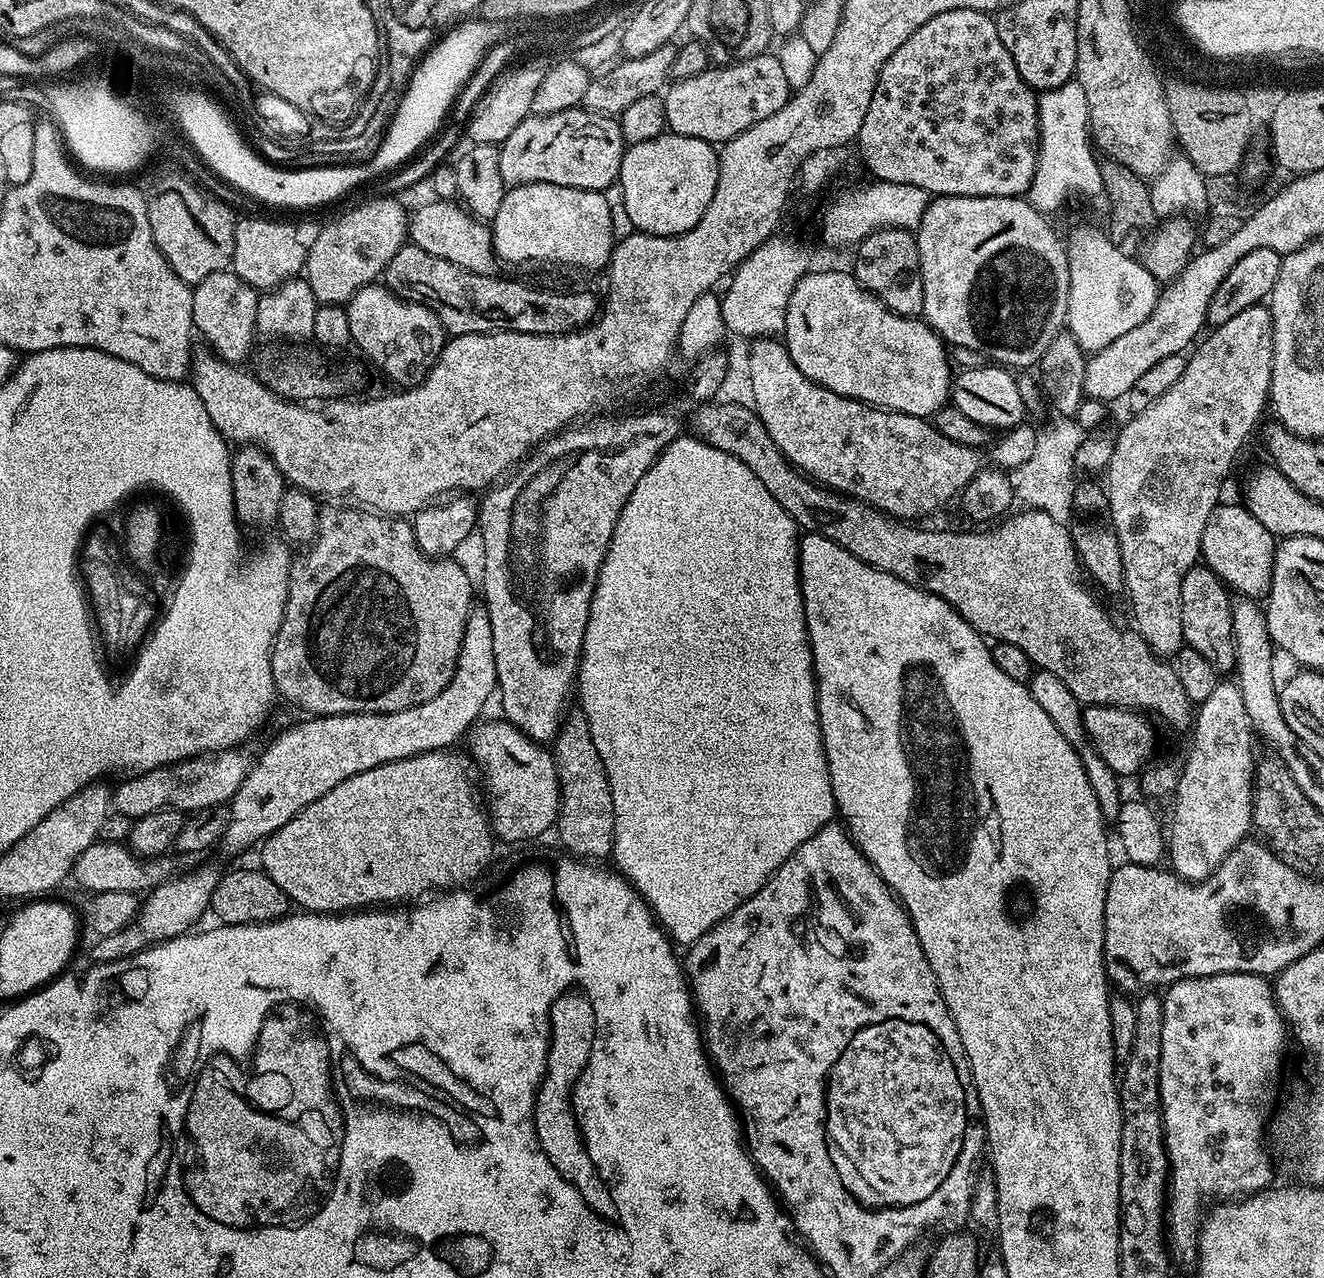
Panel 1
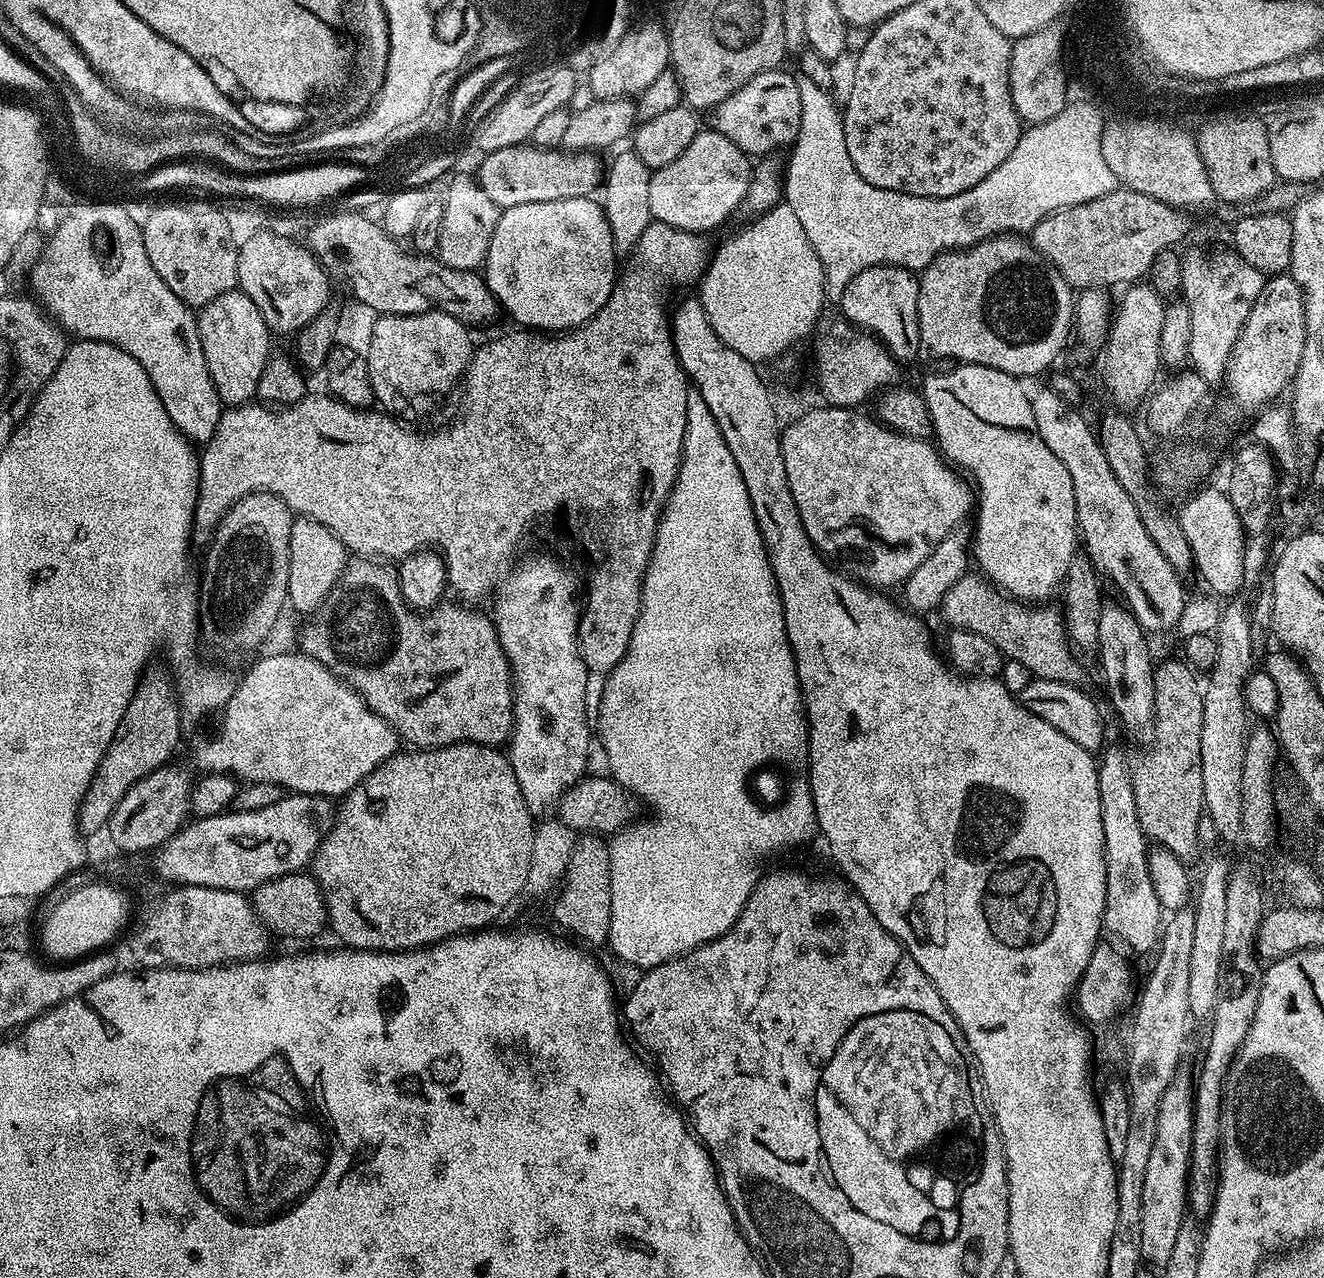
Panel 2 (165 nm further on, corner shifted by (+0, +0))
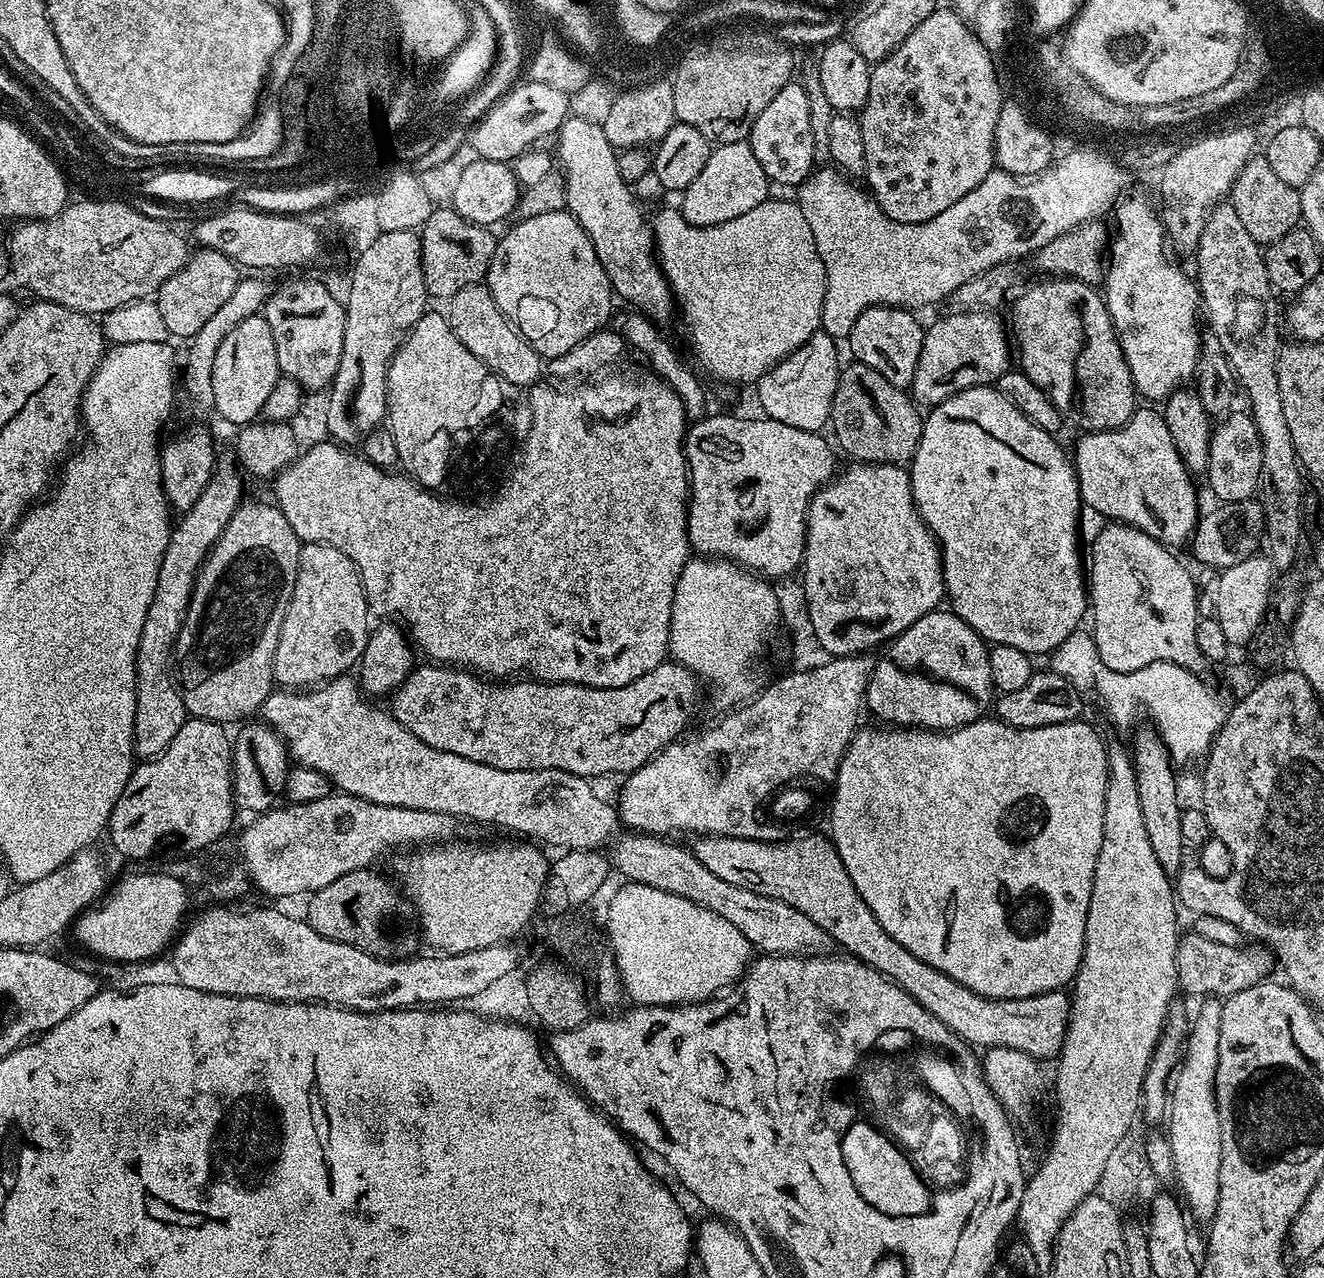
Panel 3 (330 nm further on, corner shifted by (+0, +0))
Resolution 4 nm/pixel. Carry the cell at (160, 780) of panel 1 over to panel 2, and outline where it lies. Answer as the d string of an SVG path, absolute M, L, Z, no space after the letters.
M293 650L293 652L276 652L273 656L261 655L255 661L256 665L244 676L244 681L239 681L238 687L233 691L232 697L222 709L224 721L220 724L220 733L213 738L209 744L204 744L196 752L196 764L205 773L221 772L227 776L235 776L237 781L247 782L249 785L258 783L274 783L281 786L292 794L301 796L323 796L325 798L343 798L355 788L363 785L364 779L382 764L388 763L393 756L397 755L398 737L396 731L378 714L374 714L366 706L366 702L350 686L346 686L326 666L307 656L304 652Z

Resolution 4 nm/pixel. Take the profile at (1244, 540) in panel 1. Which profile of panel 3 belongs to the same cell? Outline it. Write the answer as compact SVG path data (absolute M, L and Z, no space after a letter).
M1152 406L1137 407L1136 412L1122 425L1121 428L1114 430L1102 430L1101 432L1084 432L1081 440L1076 444L1076 456L1074 452L1074 467L1076 470L1076 481L1080 487L1080 498L1085 509L1093 508L1096 512L1108 516L1109 521L1119 522L1122 524L1133 524L1134 527L1142 529L1146 534L1150 534L1150 538L1157 540L1159 544L1165 546L1176 546L1172 544L1189 543L1190 537L1196 530L1196 522L1198 519L1198 511L1196 512L1196 488L1192 485L1194 480L1193 473L1188 471L1188 467L1182 462L1182 458L1178 454L1178 450L1174 446L1174 438L1170 438L1170 430L1166 426L1163 415L1159 411L1156 412Z

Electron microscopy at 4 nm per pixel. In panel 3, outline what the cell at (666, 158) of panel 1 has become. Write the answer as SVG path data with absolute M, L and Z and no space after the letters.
M747 140L718 144L711 149L706 166L690 182L682 195L678 210L694 226L718 226L730 222L749 210L754 210L762 201L769 199L770 181L766 170L754 158L754 150Z

